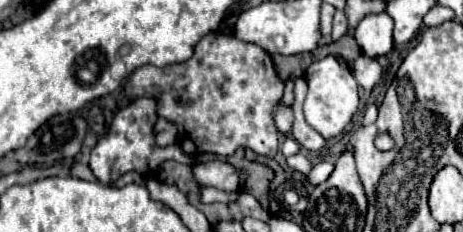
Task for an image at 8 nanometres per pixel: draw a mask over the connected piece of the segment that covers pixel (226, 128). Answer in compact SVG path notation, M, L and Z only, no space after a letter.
M222 31L208 33L200 39L200 43L194 49L194 55L186 63L168 65L162 69L154 65L144 65L128 77L124 91L130 101L136 97L150 97L156 101L158 117L164 117L166 121L178 125L178 137L180 143L184 143L180 147L186 155L190 155L190 145L192 145L194 147L192 153L232 155L238 147L242 147L242 149L252 149L264 157L276 157L278 129L272 119L272 107L276 105L276 101L280 101L284 93L284 81L276 73L270 55L258 45L244 43L234 35Z

